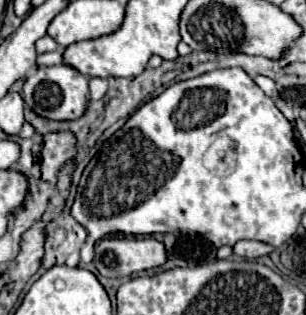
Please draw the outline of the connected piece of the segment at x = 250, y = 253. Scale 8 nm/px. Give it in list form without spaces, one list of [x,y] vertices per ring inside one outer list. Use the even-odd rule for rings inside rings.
[[[239,240],[233,246],[233,254],[239,256],[239,258],[247,258],[247,260],[255,260],[255,258],[267,256],[271,252],[273,252],[273,248],[269,244],[263,244],[263,242],[257,242],[257,240]]]

